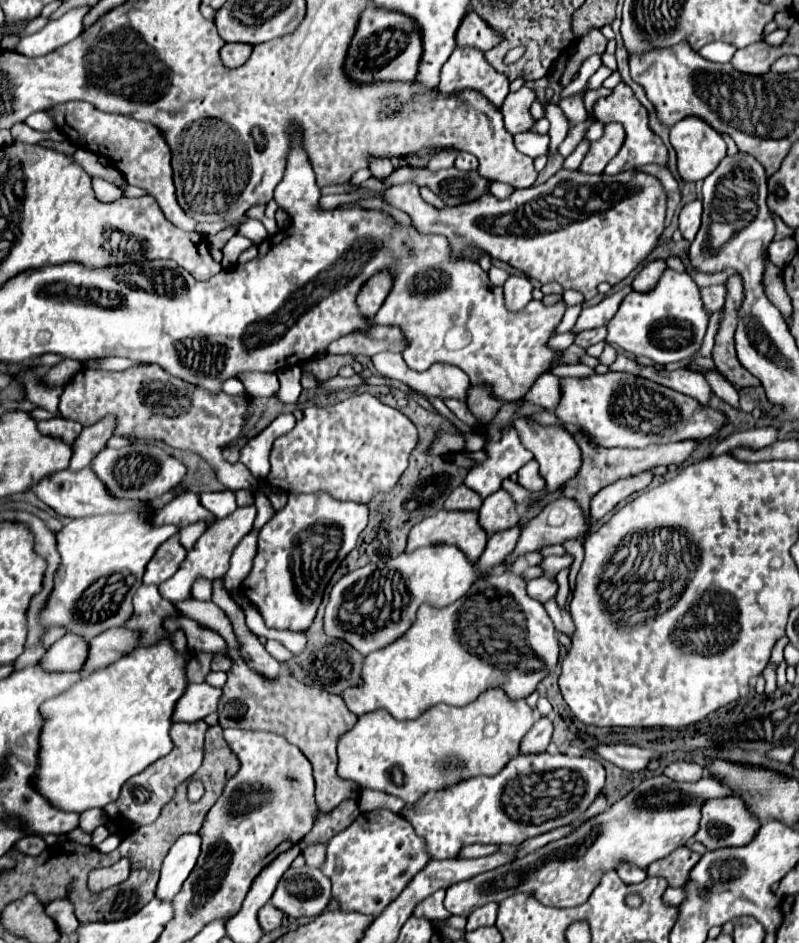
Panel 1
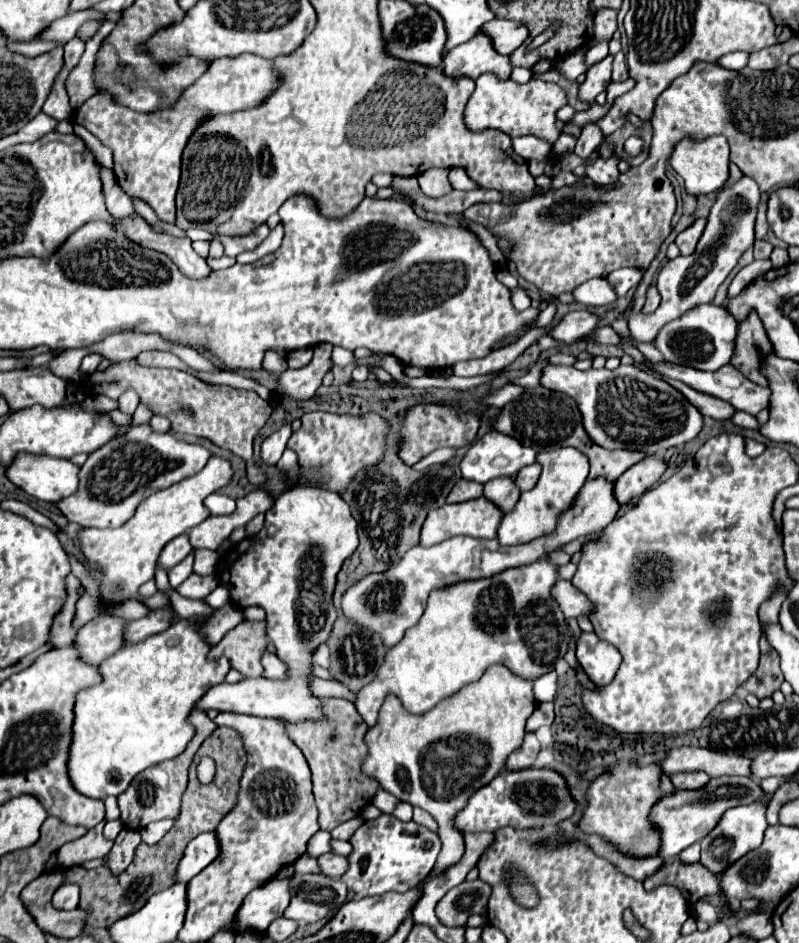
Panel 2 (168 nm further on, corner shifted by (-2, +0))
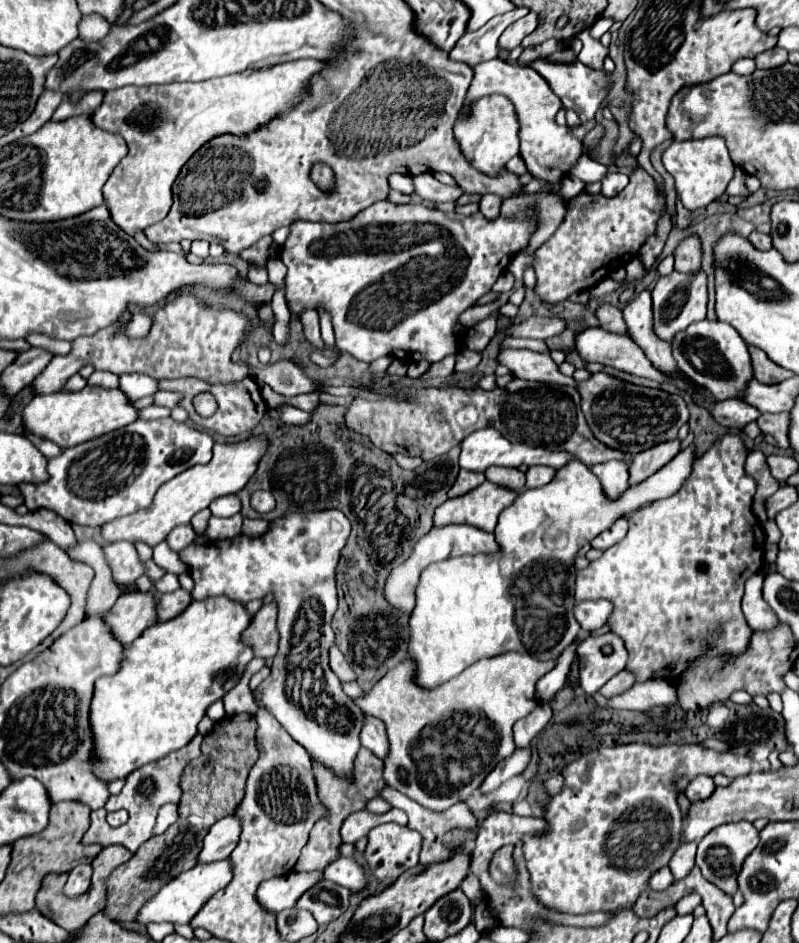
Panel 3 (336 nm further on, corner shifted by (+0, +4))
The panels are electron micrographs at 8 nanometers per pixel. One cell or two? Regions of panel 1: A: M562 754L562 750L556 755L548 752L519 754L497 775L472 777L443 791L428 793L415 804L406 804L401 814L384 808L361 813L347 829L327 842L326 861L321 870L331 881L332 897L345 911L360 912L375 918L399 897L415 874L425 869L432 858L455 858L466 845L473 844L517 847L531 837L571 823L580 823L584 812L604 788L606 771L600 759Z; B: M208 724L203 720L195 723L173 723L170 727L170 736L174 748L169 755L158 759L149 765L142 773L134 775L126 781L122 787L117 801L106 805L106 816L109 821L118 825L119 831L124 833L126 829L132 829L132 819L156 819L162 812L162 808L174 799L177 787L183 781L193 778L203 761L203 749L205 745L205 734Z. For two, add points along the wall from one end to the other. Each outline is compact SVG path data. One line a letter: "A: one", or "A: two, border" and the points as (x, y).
A: two, border (400, 814), (422, 838), (425, 842), (426, 850), (433, 857)
B: one

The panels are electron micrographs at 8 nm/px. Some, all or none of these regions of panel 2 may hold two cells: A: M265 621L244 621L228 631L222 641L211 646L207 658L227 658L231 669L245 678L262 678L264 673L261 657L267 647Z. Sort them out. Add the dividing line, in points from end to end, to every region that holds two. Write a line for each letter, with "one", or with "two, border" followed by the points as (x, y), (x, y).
A: one

